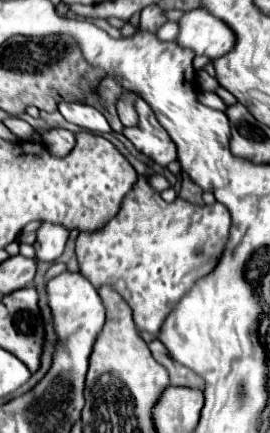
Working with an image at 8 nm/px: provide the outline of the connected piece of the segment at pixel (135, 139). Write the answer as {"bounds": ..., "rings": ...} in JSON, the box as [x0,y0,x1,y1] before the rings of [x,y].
{"bounds":[123,98,177,166],"rings":[[[137,98],[135,110],[139,116],[139,124],[135,128],[123,130],[123,134],[133,142],[133,146],[161,166],[167,166],[169,162],[177,160],[175,144],[163,130],[163,126],[157,122],[151,108],[141,98]]]}

